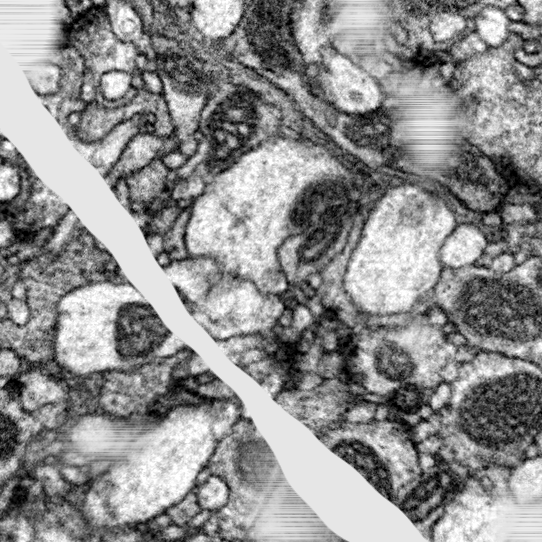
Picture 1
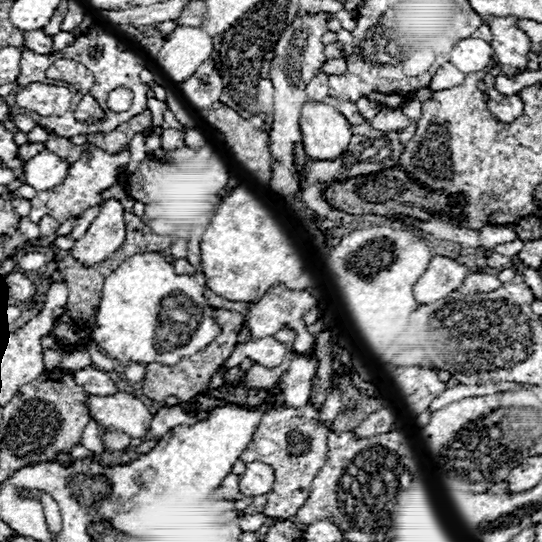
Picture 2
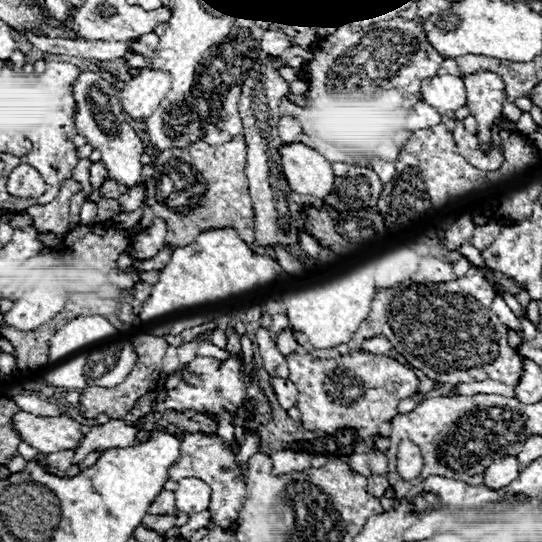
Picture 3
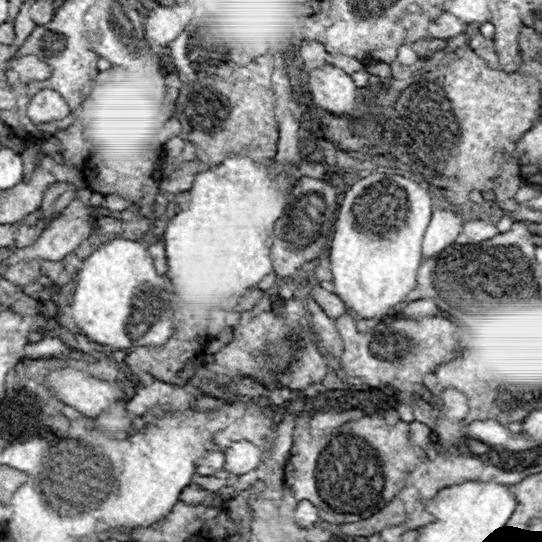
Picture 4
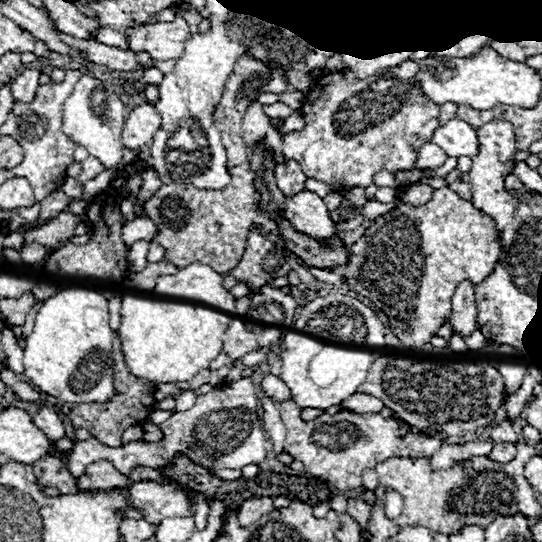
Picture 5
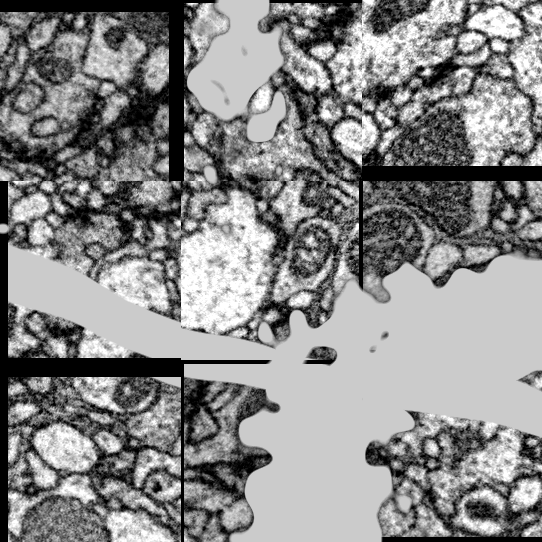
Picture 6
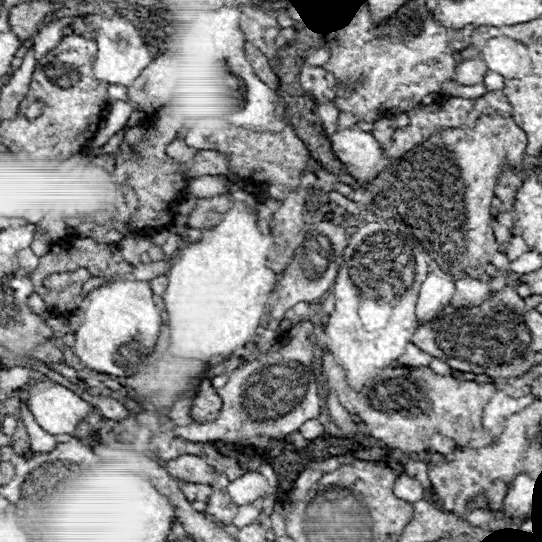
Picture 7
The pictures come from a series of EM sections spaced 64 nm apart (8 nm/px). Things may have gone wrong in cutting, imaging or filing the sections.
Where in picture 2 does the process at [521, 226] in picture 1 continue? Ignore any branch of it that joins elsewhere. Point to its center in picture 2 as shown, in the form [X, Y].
[492, 237]

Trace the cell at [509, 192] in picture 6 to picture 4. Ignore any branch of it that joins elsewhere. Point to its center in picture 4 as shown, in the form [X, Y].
[509, 185]

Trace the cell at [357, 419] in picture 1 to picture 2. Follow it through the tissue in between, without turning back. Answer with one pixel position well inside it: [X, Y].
[379, 422]

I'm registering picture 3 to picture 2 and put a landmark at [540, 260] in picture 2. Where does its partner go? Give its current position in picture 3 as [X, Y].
[492, 253]

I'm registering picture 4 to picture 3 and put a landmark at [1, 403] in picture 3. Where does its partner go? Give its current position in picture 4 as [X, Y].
[46, 366]

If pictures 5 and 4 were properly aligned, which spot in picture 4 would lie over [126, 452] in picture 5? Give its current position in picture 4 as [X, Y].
[189, 386]

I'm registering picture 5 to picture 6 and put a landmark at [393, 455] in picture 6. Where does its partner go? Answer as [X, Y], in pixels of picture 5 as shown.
[336, 490]

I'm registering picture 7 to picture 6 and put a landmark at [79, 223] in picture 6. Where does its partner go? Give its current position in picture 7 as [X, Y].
[65, 250]

